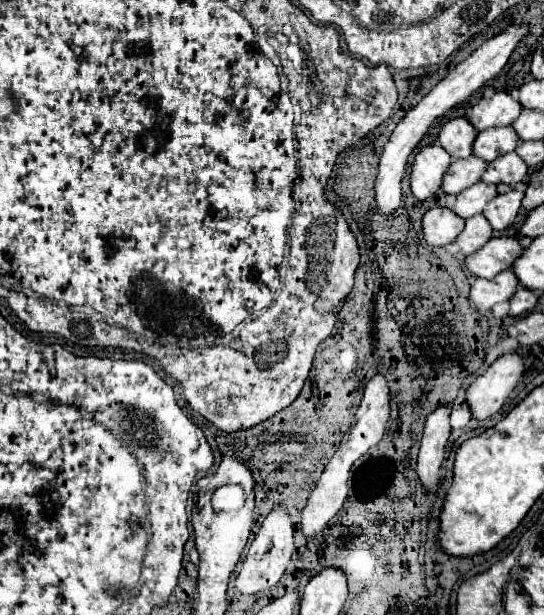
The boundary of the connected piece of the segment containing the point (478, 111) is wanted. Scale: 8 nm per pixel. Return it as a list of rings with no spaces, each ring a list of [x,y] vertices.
[[[496,92],[492,98],[482,98],[474,108],[470,122],[476,130],[494,126],[510,126],[522,112],[522,104],[508,92]]]

